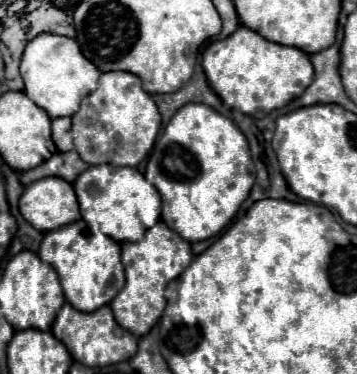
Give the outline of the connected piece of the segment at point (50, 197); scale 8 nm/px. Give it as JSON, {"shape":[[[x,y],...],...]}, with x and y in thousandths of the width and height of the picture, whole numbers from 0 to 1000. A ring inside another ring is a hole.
{"shape":[[[154,471],[81,492],[53,529],[53,561],[115,620],[160,615],[227,583],[204,497]]]}

